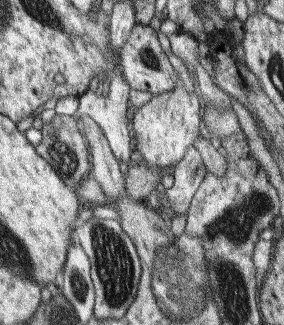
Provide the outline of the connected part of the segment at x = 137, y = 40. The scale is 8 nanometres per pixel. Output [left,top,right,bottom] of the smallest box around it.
[117,23,178,95]

